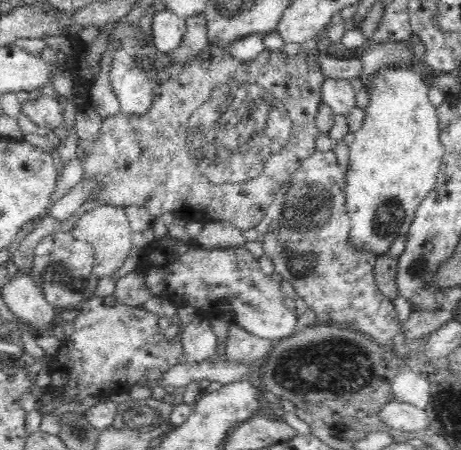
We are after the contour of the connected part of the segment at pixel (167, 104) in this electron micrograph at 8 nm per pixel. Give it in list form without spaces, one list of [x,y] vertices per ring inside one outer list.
[[[207,46],[200,52],[198,58],[192,59],[186,68],[169,64],[154,77],[154,96],[150,108],[143,113],[115,112],[103,120],[102,133],[91,149],[81,160],[84,168],[84,177],[100,175],[104,181],[104,188],[95,195],[95,198],[114,206],[125,207],[128,205],[142,205],[148,208],[150,214],[161,217],[163,214],[173,212],[176,216],[189,222],[201,222],[203,224],[226,220],[240,229],[242,232],[254,228],[262,218],[266,207],[272,202],[275,192],[288,182],[293,172],[302,164],[303,160],[315,152],[318,135],[315,126],[315,118],[322,102],[322,86],[327,76],[321,65],[321,55],[317,48],[310,49],[305,53],[299,52],[290,56],[288,52],[281,49],[265,49],[257,59],[252,62],[235,59],[224,48],[212,48]]]

